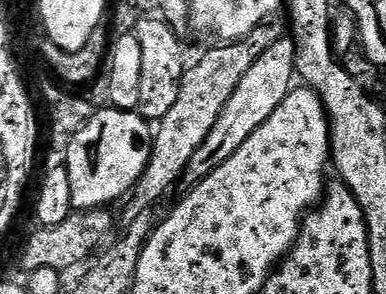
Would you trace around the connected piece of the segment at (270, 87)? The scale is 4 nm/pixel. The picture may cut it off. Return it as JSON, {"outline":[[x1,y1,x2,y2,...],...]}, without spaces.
{"outline":[[284,37,280,41,276,41,276,45,264,49,264,53,260,53,256,65,252,65,252,69,248,69,248,73,244,73,244,77,240,77,240,85,236,85,236,93,232,93,232,97,228,97,228,105,224,105,220,117,216,117,216,125,212,125,212,133,208,133,204,145,200,145,200,149,196,149,184,176,185,182,188,181,187,184,199,183,204,177,212,174,224,161,228,161,228,157,232,157,232,153,236,153,236,149,240,149,240,145,244,145,244,141,272,113,276,113,280,101,284,101,284,97,288,97,288,93,295,86,295,65,296,45,293,38]]}

